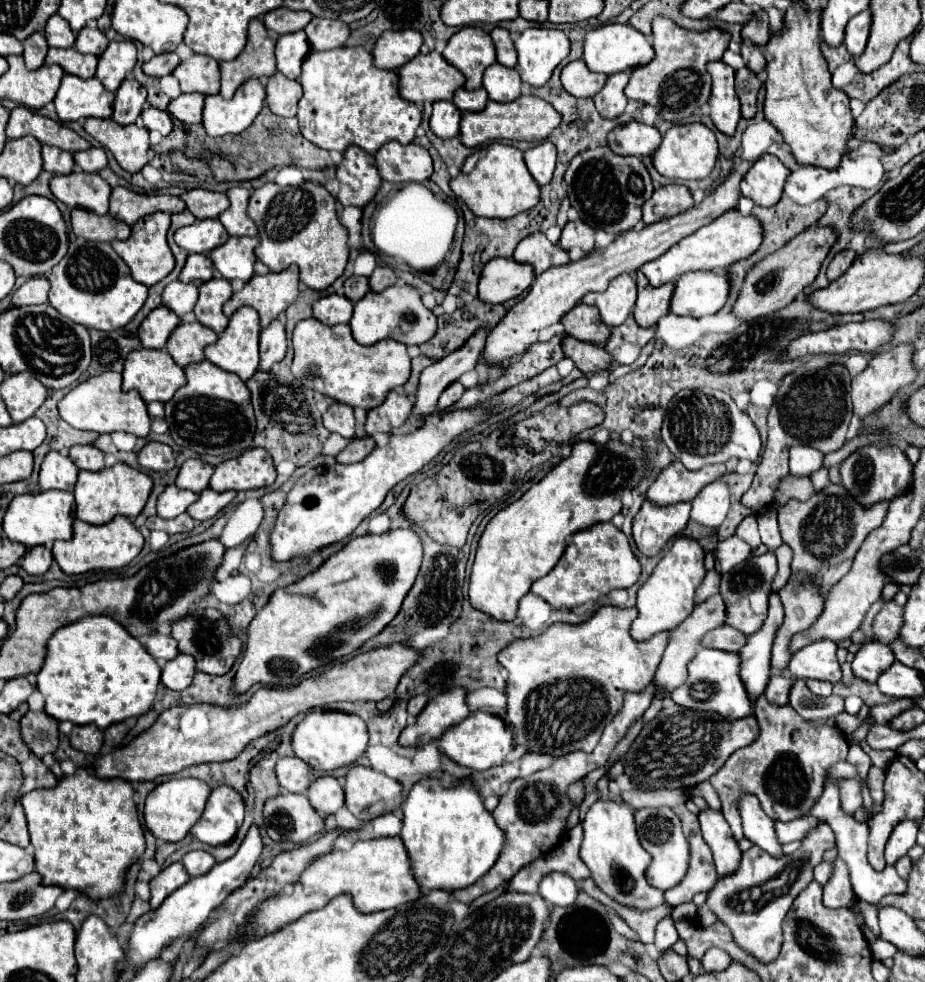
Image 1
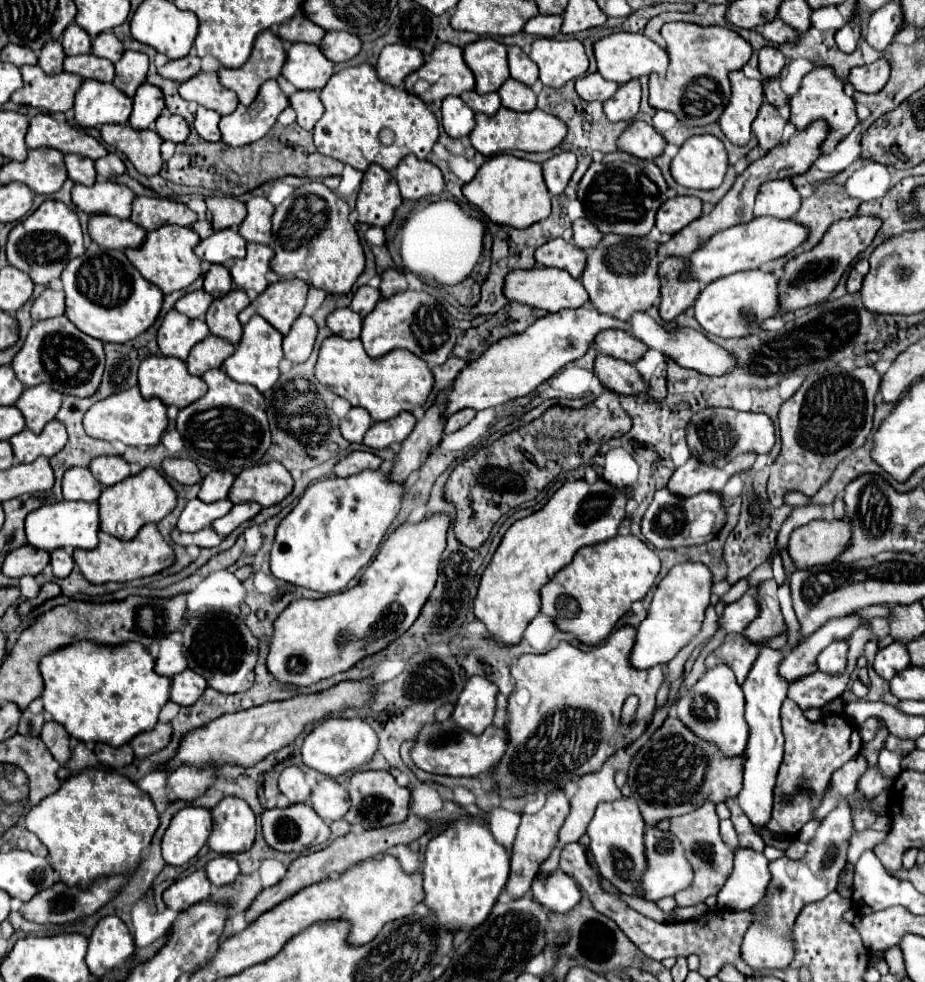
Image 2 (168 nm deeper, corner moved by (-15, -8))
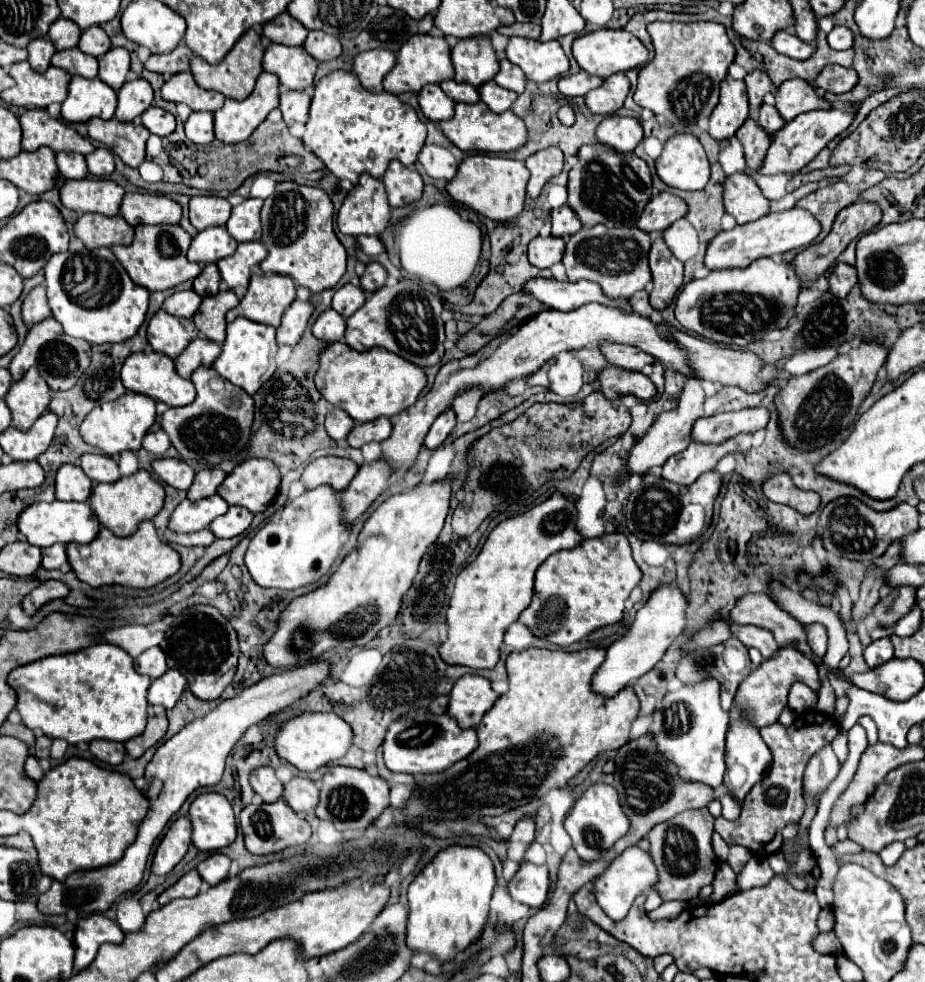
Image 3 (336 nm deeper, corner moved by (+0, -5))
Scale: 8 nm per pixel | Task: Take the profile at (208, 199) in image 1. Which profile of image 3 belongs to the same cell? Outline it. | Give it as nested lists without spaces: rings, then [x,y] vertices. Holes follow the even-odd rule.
[[[206,195],[190,199],[190,223],[198,231],[204,231],[206,227],[212,225],[226,225],[230,211],[232,211],[230,203],[222,197]]]

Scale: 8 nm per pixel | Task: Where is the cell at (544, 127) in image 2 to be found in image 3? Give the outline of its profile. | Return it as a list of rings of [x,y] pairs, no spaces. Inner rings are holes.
[[[482,101],[468,105],[468,103],[456,103],[454,105],[454,117],[448,121],[440,121],[440,131],[462,151],[482,151],[482,153],[508,153],[518,149],[518,145],[524,145],[528,139],[528,131],[524,129],[524,121],[520,121],[512,111],[504,113],[492,113]]]

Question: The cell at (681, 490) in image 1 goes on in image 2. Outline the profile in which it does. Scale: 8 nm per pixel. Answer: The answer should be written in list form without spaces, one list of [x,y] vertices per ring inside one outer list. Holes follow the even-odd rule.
[[[755,454],[737,456],[735,460],[725,464],[723,468],[707,466],[707,464],[697,462],[695,458],[689,458],[683,466],[679,466],[673,472],[673,476],[669,478],[667,488],[675,496],[683,496],[683,498],[691,498],[691,496],[707,492],[707,490],[709,492],[721,492],[721,488],[727,484],[727,480],[733,474],[749,470],[753,466],[755,458],[757,458]]]

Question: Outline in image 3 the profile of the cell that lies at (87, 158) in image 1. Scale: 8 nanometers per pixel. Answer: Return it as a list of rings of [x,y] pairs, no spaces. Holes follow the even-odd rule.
[[[96,149],[94,153],[86,155],[86,163],[92,175],[110,175],[114,171],[114,157],[110,149]]]

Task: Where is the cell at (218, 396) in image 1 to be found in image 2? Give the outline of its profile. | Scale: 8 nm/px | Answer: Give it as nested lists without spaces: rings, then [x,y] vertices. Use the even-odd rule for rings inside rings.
[[[223,368],[207,370],[203,380],[209,386],[207,394],[185,406],[177,416],[177,430],[183,436],[189,458],[215,470],[247,468],[259,464],[271,446],[263,394],[255,386],[231,380]]]

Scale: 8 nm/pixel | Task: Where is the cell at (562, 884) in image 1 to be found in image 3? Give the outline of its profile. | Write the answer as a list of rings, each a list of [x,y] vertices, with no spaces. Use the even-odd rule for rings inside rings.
[[[524,861],[516,875],[508,883],[512,899],[540,909],[548,897],[548,869],[546,865],[534,865]]]

